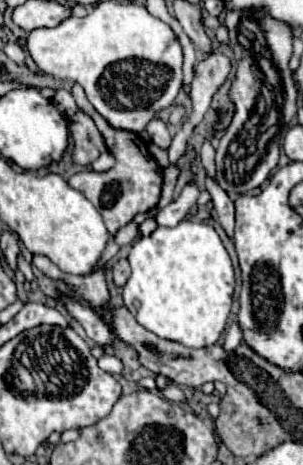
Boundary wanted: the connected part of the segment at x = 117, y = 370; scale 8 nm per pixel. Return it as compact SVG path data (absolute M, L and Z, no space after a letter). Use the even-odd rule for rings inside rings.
M104 355L98 360L98 366L110 374L121 374L123 364L115 355Z

